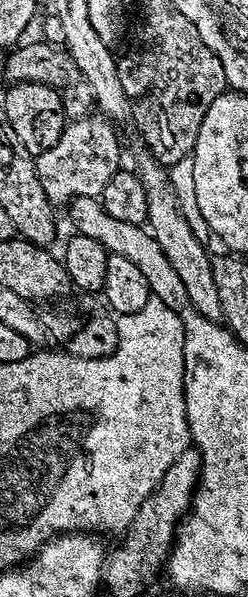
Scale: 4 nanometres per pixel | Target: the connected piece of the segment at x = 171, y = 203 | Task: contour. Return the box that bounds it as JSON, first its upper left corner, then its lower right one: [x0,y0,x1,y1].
[136,155,223,322]

